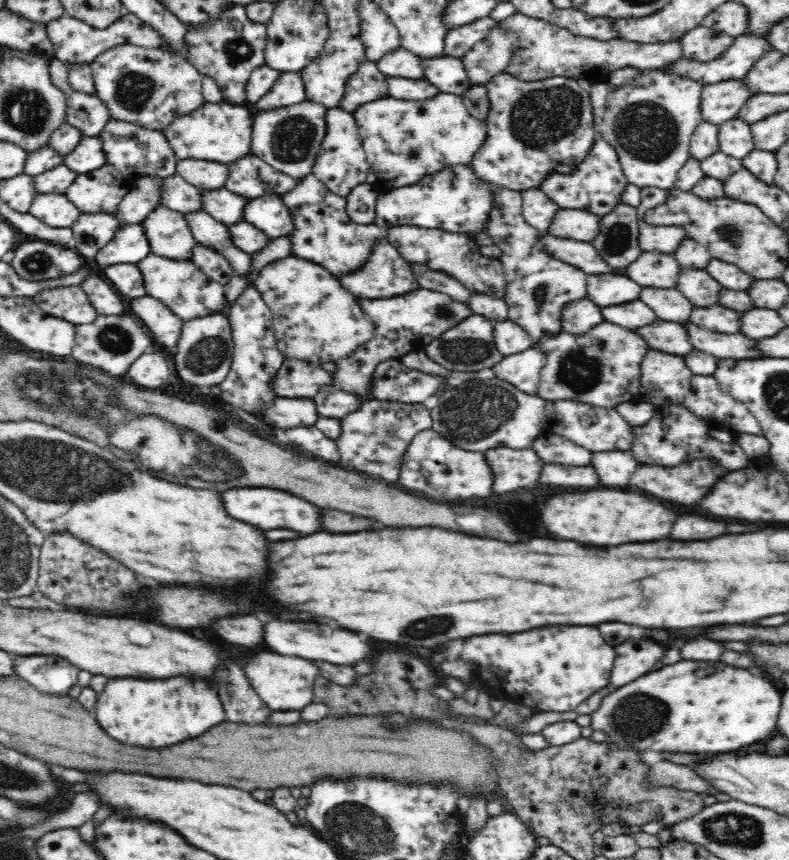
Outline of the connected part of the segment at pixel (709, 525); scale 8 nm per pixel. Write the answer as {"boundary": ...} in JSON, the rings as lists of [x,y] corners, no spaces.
{"boundary":[[[680,516],[672,526],[672,538],[676,540],[708,540],[722,534],[726,534],[724,524],[700,516]]]}

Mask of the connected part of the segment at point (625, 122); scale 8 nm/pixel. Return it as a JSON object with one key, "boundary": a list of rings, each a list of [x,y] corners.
{"boundary":[[[664,68],[647,69],[627,85],[608,93],[599,137],[614,147],[628,183],[641,190],[675,187],[678,172],[689,159],[692,134],[703,121],[700,112],[703,85],[692,78],[668,73]]]}

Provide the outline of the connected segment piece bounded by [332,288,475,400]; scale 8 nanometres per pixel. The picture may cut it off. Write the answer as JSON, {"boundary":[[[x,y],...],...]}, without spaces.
{"boundary":[[[425,288],[390,298],[360,299],[360,306],[372,318],[372,324],[376,325],[376,330],[372,338],[360,346],[354,354],[348,354],[346,358],[340,358],[338,362],[334,362],[338,372],[334,372],[332,378],[336,378],[334,384],[340,390],[358,395],[363,400],[370,399],[371,376],[376,365],[388,359],[398,359],[411,352],[417,353],[422,346],[426,347],[432,340],[440,338],[440,334],[444,334],[452,326],[475,315],[469,304],[456,302],[447,294]]]}

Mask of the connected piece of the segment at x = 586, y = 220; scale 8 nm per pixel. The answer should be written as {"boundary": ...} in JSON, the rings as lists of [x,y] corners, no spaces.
{"boundary":[[[560,209],[546,233],[557,238],[591,242],[599,236],[601,217],[587,210]]]}

